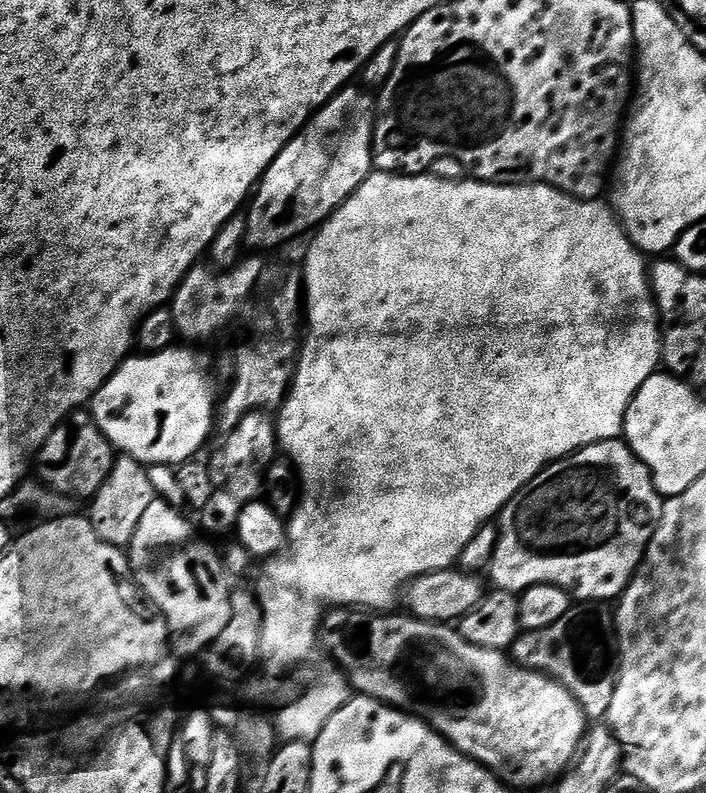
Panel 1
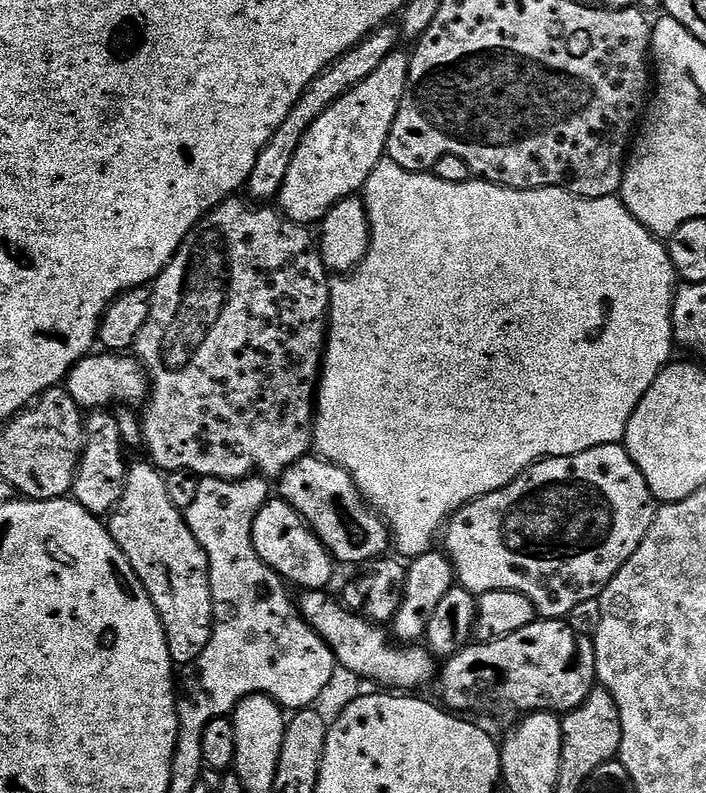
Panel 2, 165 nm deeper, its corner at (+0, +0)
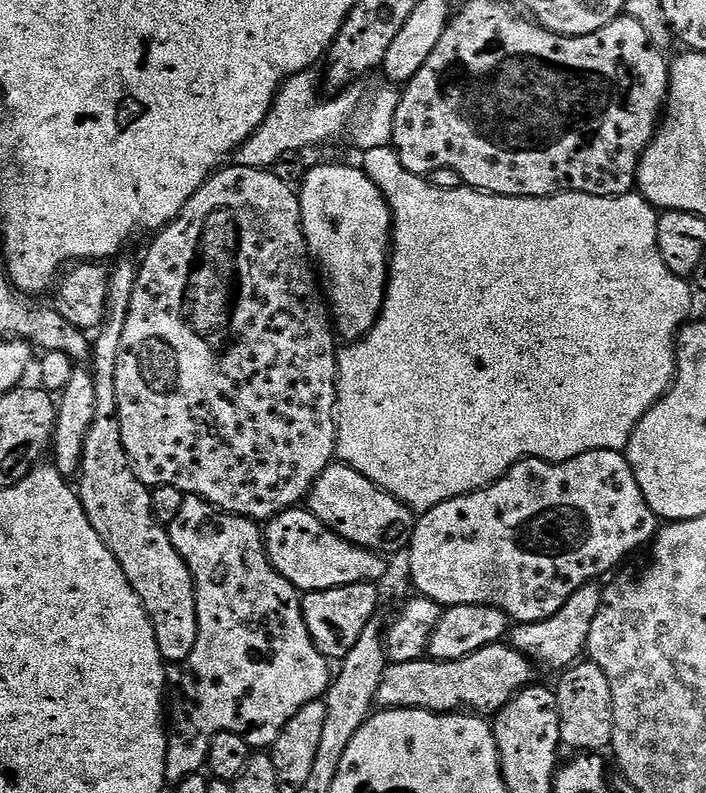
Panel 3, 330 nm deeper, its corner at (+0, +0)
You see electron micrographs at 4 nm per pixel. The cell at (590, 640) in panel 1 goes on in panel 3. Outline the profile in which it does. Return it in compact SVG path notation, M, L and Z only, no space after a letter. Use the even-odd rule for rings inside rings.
M508 642L491 644L461 660L425 658L414 662L389 663L386 674L382 676L382 686L378 686L376 702L384 710L421 708L427 712L443 712L445 714L456 714L461 710L467 710L469 713L488 718L502 711L523 688L529 687L535 681L532 679L535 678L536 671L538 671L537 665Z

